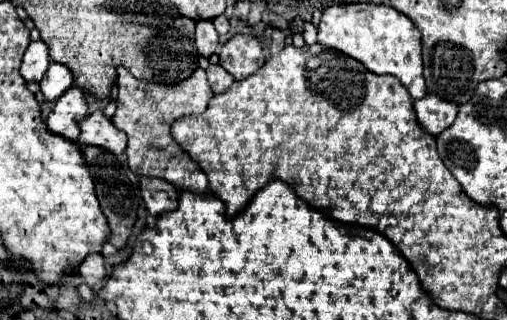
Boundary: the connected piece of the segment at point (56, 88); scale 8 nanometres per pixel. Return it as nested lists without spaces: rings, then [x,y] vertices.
[[[51,63],[39,85],[41,85],[41,93],[45,101],[55,101],[73,85],[73,77],[69,75],[65,65]]]

